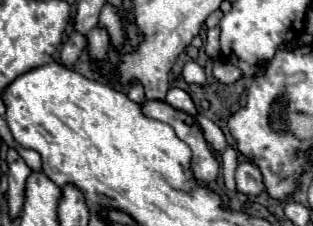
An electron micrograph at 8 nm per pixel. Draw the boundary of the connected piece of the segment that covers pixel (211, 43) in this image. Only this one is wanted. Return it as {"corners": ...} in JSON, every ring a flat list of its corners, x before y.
{"corners":[[218,28,208,30,208,36,206,36,206,46,204,46,204,50,206,50,206,56,208,56,208,58,218,58,218,54,220,54,218,36,220,36,220,30,218,30]]}

